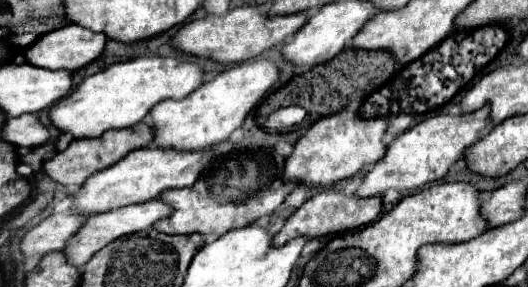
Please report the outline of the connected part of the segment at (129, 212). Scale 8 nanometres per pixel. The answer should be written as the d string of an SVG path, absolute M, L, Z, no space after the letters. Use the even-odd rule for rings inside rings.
M151 199L147 203L139 203L139 205L127 205L127 207L119 207L119 209L111 209L105 213L97 213L91 215L87 219L87 223L77 231L77 235L71 239L71 243L67 243L65 247L65 255L69 259L69 263L73 263L75 267L83 267L99 249L103 249L105 245L109 245L111 241L123 237L123 235L131 235L143 229L153 227L157 221L169 217L173 213L173 207L167 205L163 199Z

